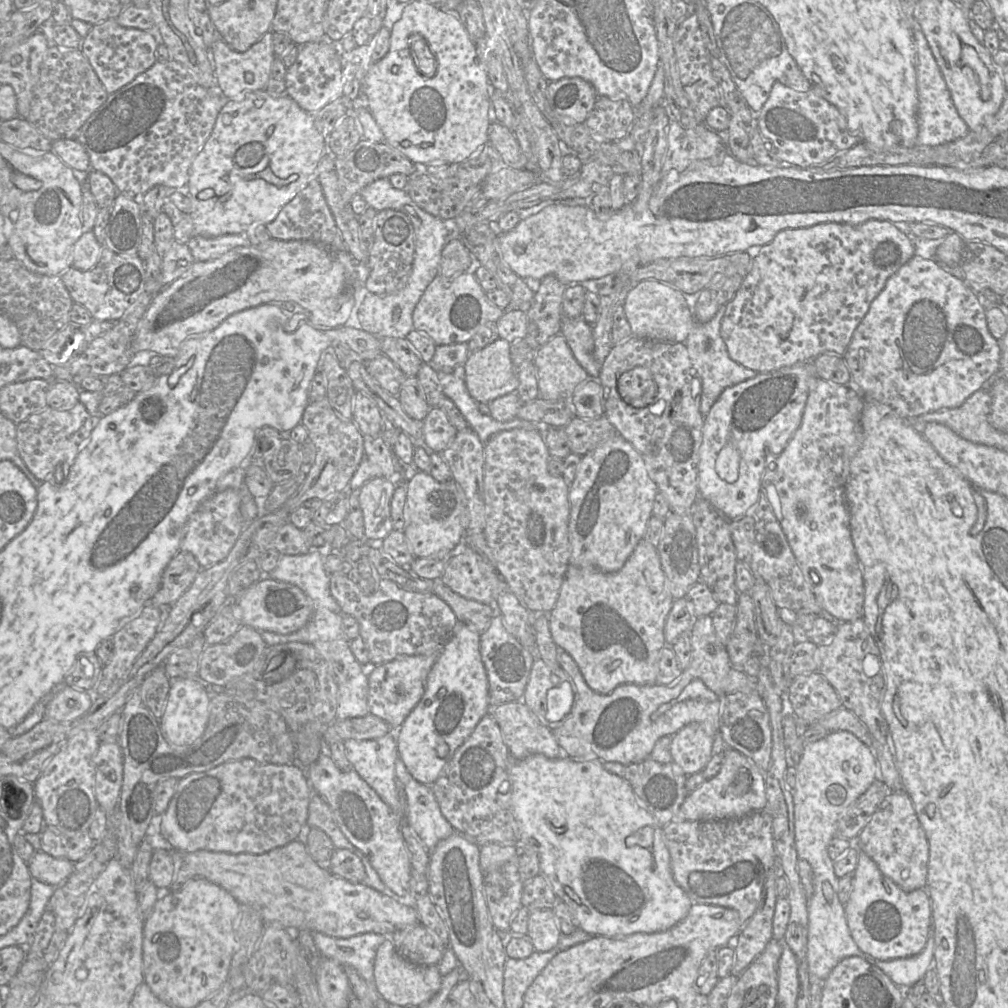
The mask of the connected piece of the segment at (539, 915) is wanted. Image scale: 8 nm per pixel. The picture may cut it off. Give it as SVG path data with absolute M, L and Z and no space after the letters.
M552 910L530 911L527 936L537 952L554 949L560 935L559 923Z

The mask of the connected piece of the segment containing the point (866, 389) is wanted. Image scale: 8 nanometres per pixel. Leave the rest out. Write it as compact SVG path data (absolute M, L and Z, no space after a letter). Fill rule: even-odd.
M915 254L887 280L881 292L871 302L868 311L853 332L843 358L851 374L850 385L854 386L864 399L886 405L903 418L913 419L932 411L958 407L972 394L985 388L992 378L999 375L1001 346L1000 341L988 330L986 308L979 301L977 294L959 275L946 269L935 259L925 259Z

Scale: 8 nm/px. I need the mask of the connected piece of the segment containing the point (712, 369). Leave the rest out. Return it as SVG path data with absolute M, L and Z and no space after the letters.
M724 305L718 309L714 317L706 323L694 323L694 326L684 342L687 347L689 357L701 377L702 392L700 399L700 411L703 416L709 412L712 405L725 388L760 374L740 365L730 358L721 336L721 323L725 314L725 308L726 306Z

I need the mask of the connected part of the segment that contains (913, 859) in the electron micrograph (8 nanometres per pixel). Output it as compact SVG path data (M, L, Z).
M902 789L887 793L870 821L859 833L855 844L859 851L866 853L876 863L883 875L904 891L926 887L929 844L912 800Z

